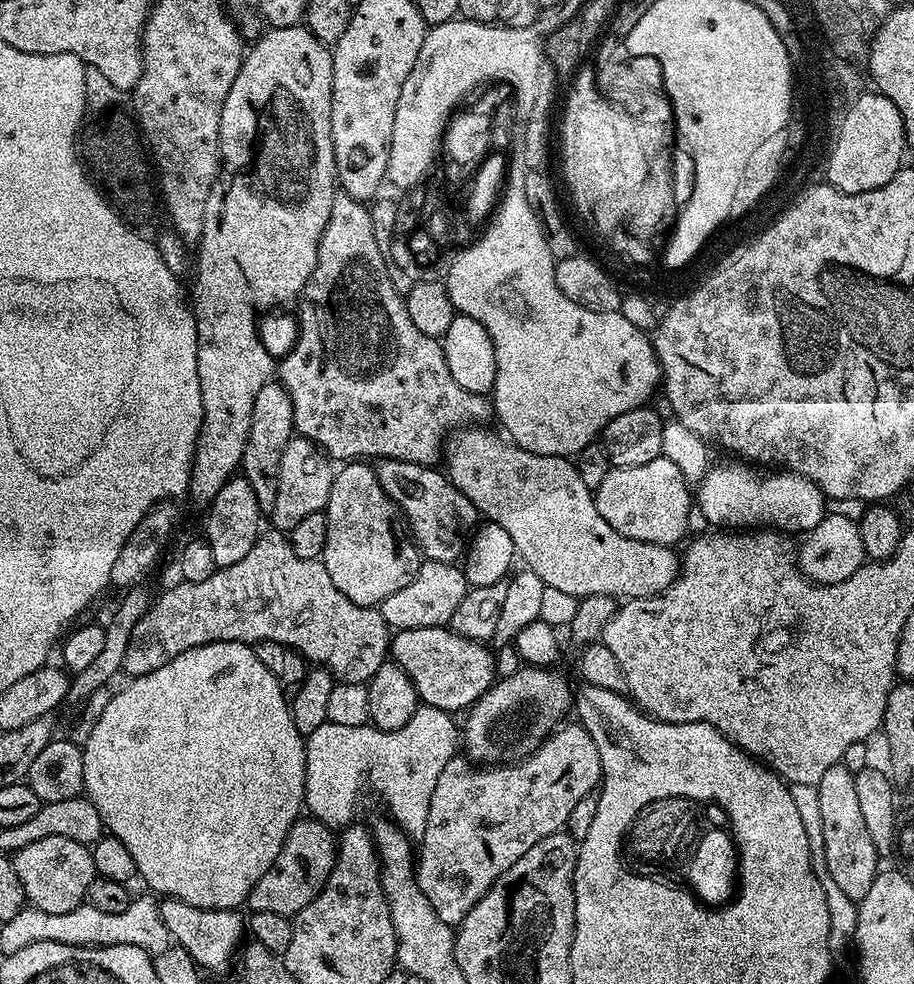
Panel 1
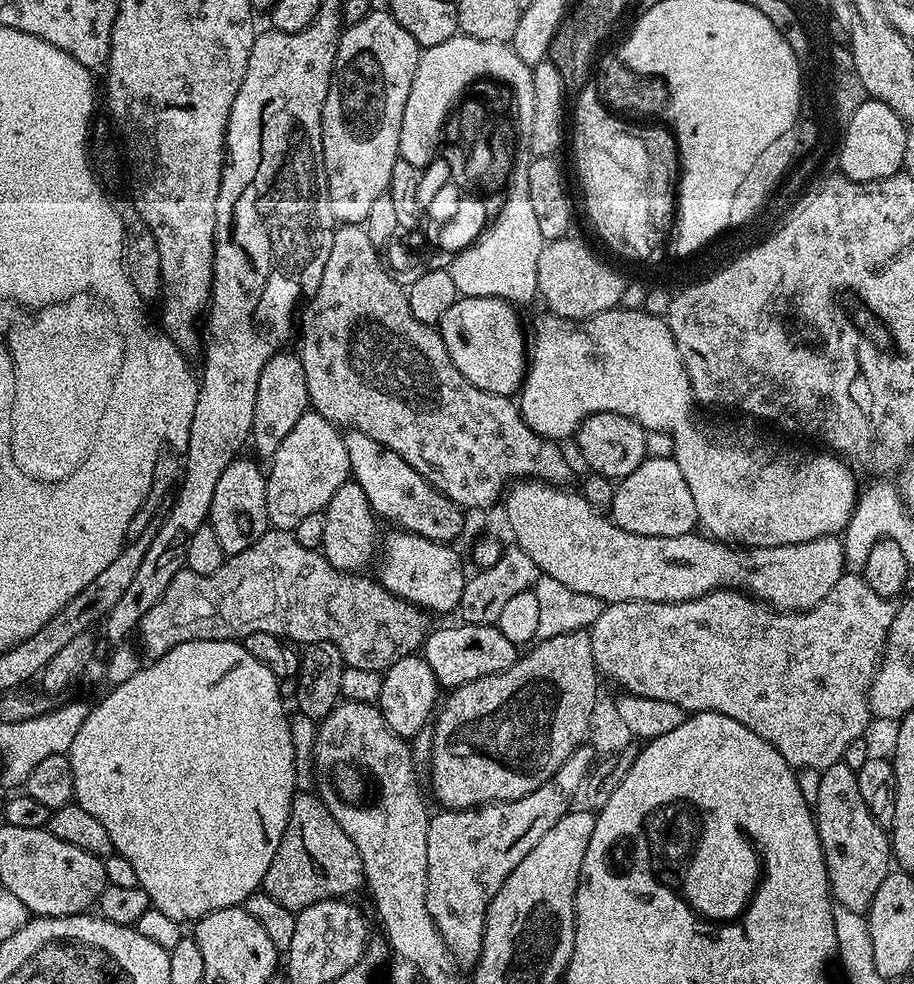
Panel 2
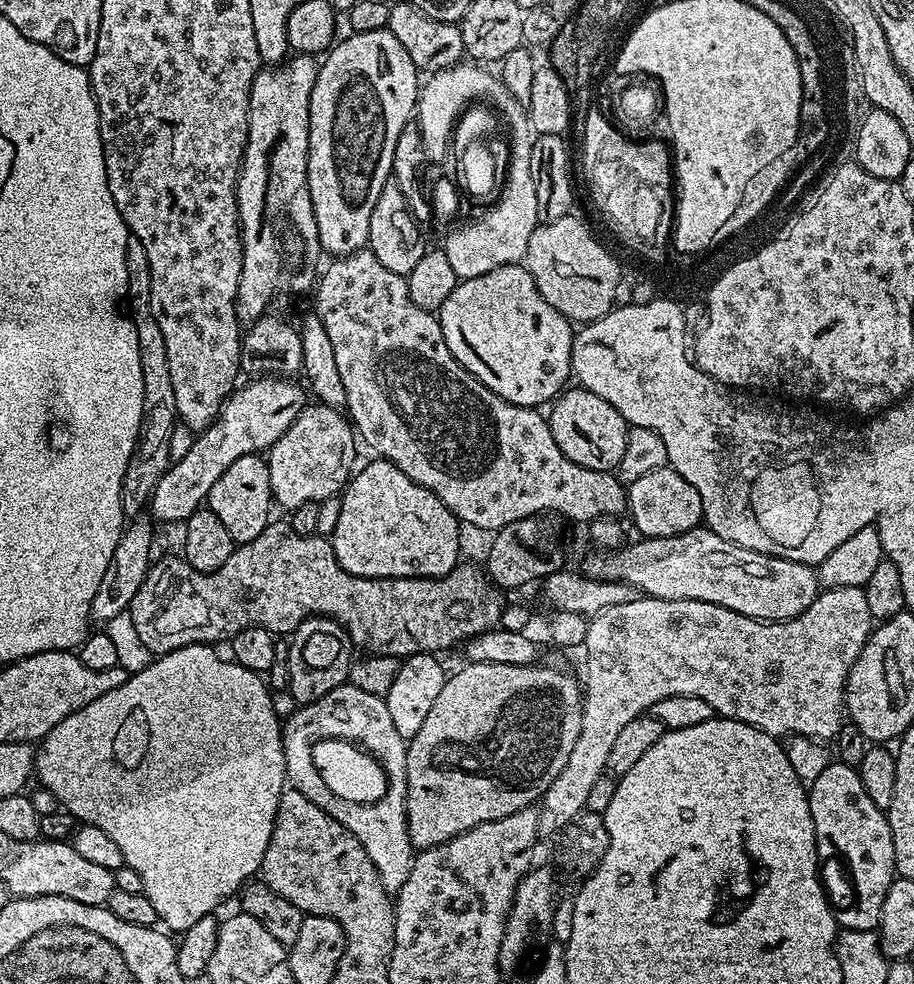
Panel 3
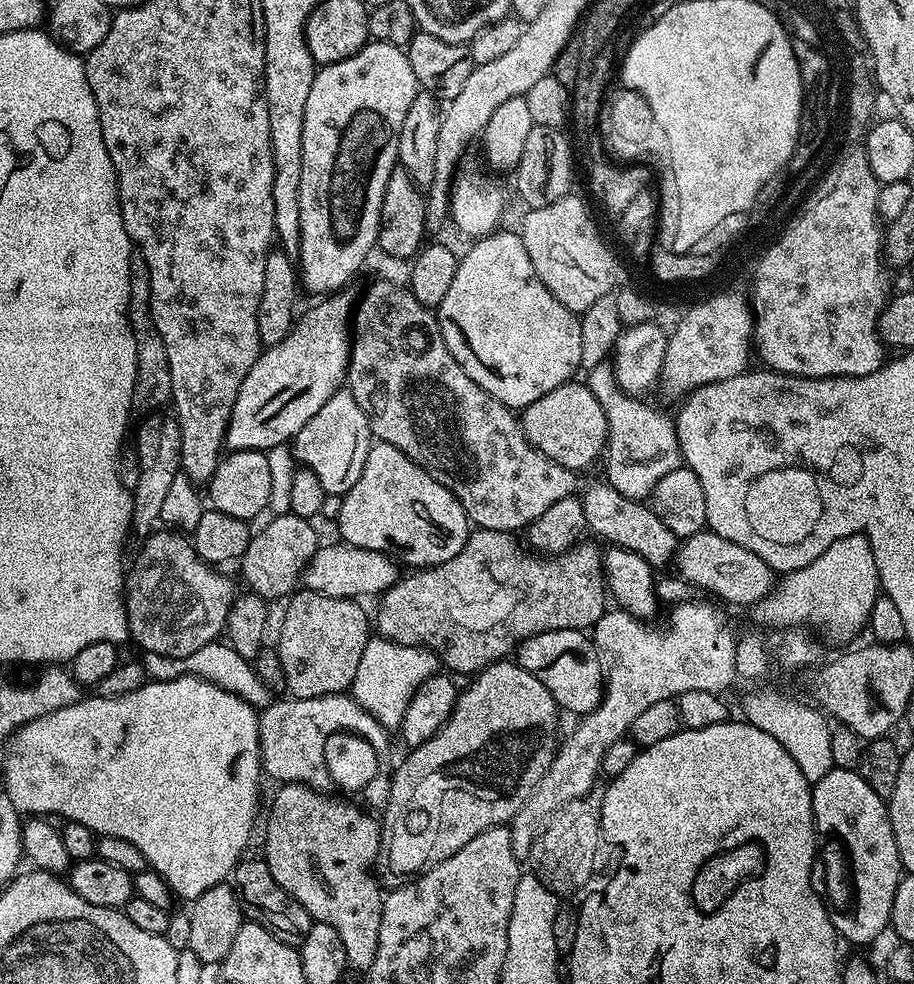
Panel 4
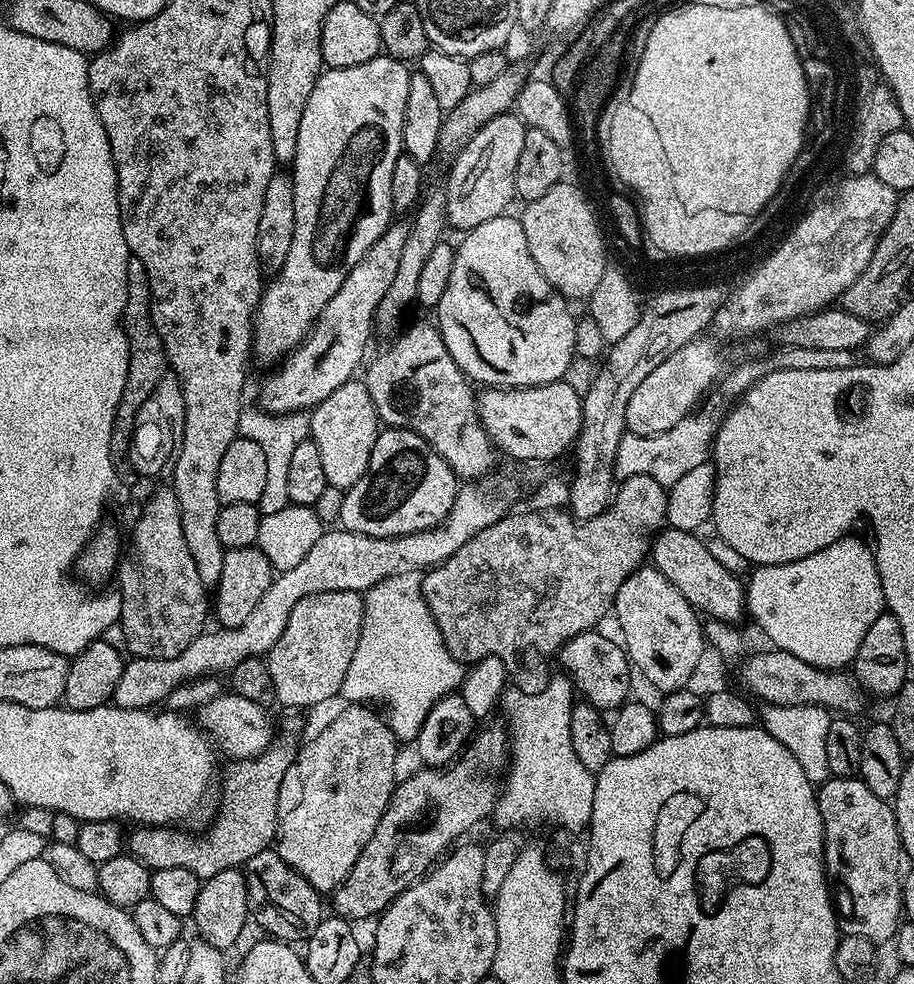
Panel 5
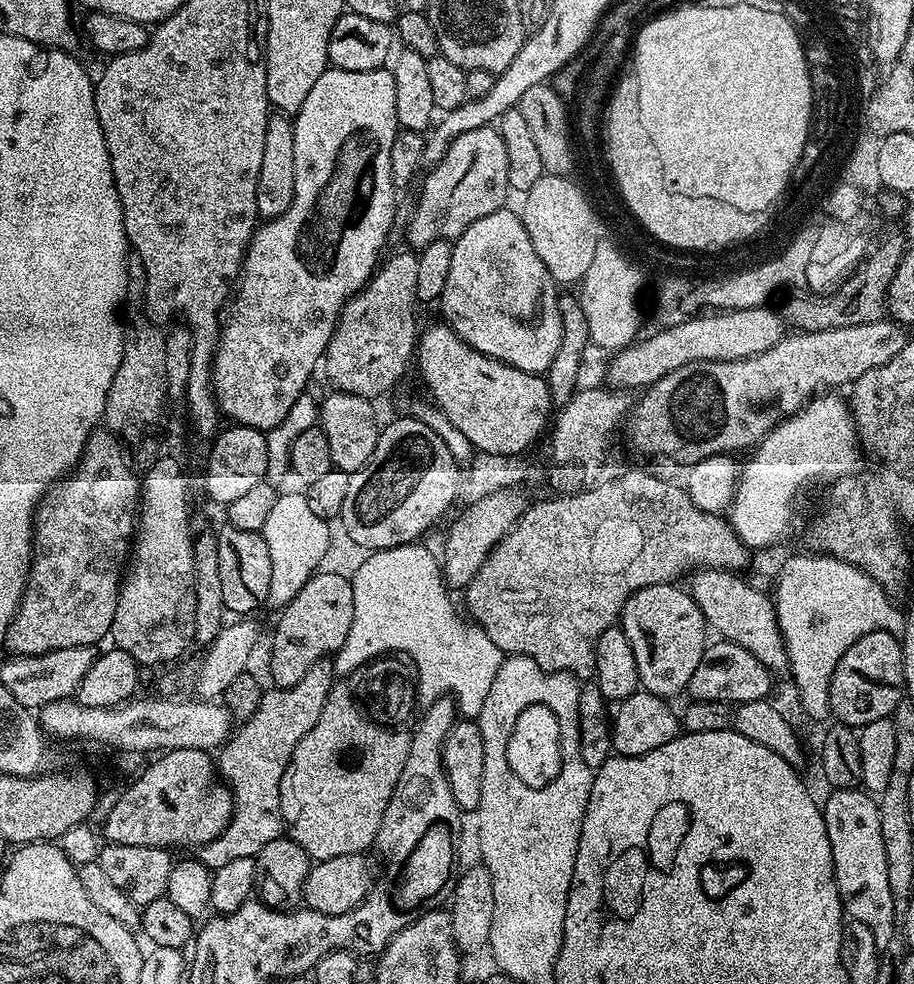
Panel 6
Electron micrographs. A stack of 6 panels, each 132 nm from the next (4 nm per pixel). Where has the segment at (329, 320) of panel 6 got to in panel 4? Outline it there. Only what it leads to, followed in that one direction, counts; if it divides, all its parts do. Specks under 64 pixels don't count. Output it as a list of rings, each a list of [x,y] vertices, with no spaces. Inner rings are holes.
[[[369,42],[358,54],[346,58],[342,62],[325,64],[317,71],[314,82],[310,86],[310,95],[306,97],[306,118],[302,118],[302,186],[300,187],[300,209],[302,210],[302,242],[298,261],[298,280],[308,292],[319,294],[335,294],[345,287],[344,284],[364,264],[364,259],[376,248],[376,235],[380,225],[382,210],[382,194],[386,194],[386,182],[398,161],[398,138],[402,130],[402,122],[406,118],[406,110],[410,110],[410,102],[414,102],[418,85],[414,78],[414,70],[410,70],[408,53],[405,49],[395,48],[389,44]]]

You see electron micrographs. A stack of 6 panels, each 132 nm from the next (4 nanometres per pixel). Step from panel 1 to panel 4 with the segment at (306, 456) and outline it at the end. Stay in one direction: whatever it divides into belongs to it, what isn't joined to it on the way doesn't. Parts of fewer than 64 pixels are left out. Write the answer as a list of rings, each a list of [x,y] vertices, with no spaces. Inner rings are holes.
[[[341,390],[329,398],[326,406],[322,406],[302,430],[298,430],[290,447],[303,467],[314,470],[327,495],[343,496],[354,482],[358,482],[358,474],[362,474],[362,466],[366,466],[373,443],[374,437],[362,406],[354,402],[352,392]]]

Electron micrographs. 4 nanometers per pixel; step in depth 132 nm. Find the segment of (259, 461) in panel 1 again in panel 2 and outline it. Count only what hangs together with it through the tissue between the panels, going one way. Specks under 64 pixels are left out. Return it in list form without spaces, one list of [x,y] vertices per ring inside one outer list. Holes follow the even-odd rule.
[[[295,351],[273,352],[269,355],[266,366],[262,366],[262,374],[258,374],[258,394],[254,398],[254,422],[250,437],[251,447],[256,447],[255,455],[261,461],[271,461],[278,446],[282,446],[286,434],[294,430],[298,418],[302,418],[302,414],[309,411],[309,408],[306,370],[302,370],[299,355]]]

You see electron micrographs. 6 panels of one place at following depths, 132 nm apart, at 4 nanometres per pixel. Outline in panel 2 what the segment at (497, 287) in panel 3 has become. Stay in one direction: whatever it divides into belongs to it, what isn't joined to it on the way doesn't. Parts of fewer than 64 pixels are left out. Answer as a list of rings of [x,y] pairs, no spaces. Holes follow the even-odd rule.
[[[460,296],[446,310],[444,317],[440,319],[438,331],[454,366],[474,386],[486,390],[490,394],[511,397],[519,393],[526,375],[526,336],[524,340],[524,328],[520,325],[520,316],[515,307],[506,300],[490,298],[489,296]]]

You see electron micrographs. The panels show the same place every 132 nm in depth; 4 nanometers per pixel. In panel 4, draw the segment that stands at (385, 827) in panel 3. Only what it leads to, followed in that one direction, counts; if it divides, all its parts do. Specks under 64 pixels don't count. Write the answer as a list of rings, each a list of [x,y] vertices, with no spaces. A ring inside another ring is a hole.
[[[343,692],[305,700],[276,698],[270,707],[259,713],[259,718],[263,775],[273,776],[280,784],[306,784],[325,794],[331,793],[334,788],[323,754],[328,736],[336,732],[348,732],[375,746],[386,743],[390,736],[389,729],[382,727],[374,714],[367,712],[357,700]]]

